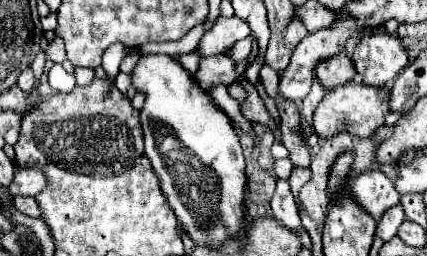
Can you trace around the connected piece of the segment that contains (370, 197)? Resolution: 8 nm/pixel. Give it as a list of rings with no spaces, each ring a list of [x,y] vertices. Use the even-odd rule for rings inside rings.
[[[373,169],[355,177],[351,187],[351,197],[375,221],[379,221],[379,217],[389,207],[399,203],[399,193],[395,191],[393,183],[385,177],[385,173],[379,169]]]

